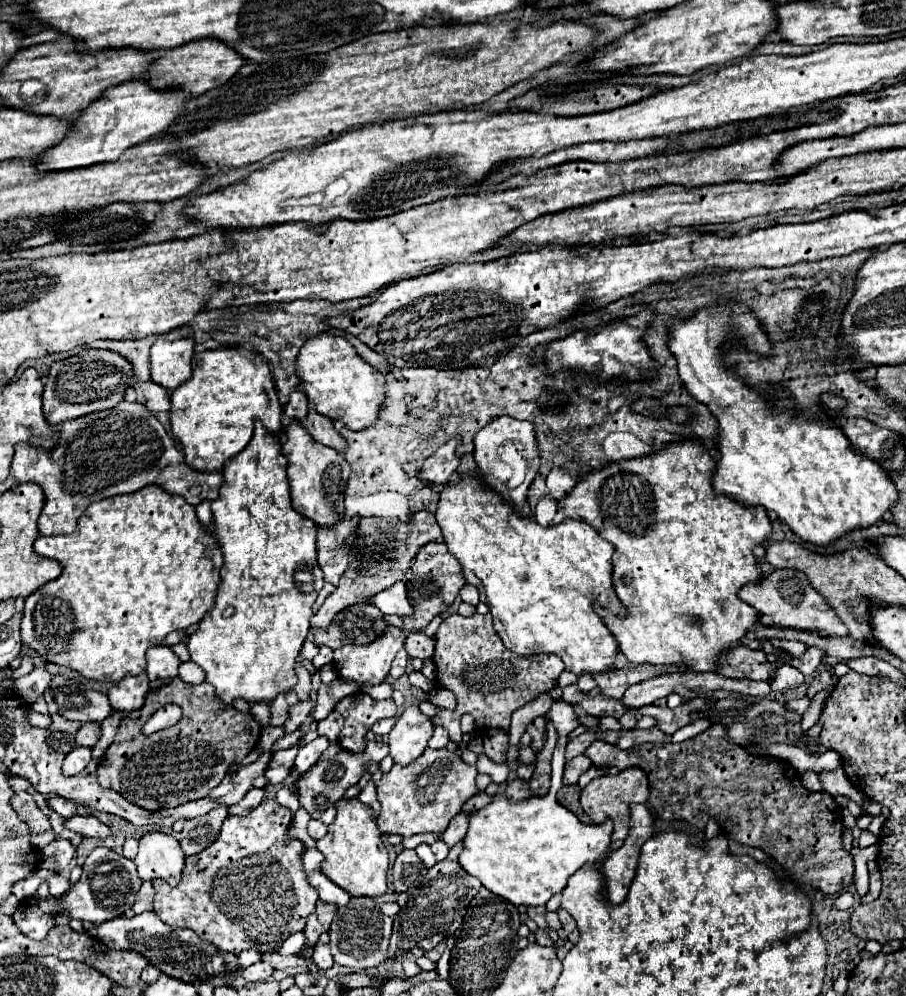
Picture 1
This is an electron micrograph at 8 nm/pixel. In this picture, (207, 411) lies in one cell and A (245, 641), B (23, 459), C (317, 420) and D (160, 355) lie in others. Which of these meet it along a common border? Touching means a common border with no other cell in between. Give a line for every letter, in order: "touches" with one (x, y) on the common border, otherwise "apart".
A: touches (250, 440)
B: touches (190, 466)
C: apart
D: touches (190, 375)

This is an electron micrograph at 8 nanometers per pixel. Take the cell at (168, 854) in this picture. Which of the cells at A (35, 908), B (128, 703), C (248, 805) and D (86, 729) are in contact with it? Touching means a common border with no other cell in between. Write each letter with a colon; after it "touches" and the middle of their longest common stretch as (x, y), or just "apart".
A: apart
B: apart
C: apart
D: apart

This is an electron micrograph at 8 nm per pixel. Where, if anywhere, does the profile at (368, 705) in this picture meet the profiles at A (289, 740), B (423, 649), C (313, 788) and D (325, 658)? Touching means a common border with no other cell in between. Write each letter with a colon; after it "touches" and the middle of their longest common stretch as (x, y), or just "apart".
A: apart
B: apart
C: touches (356, 752)
D: apart

